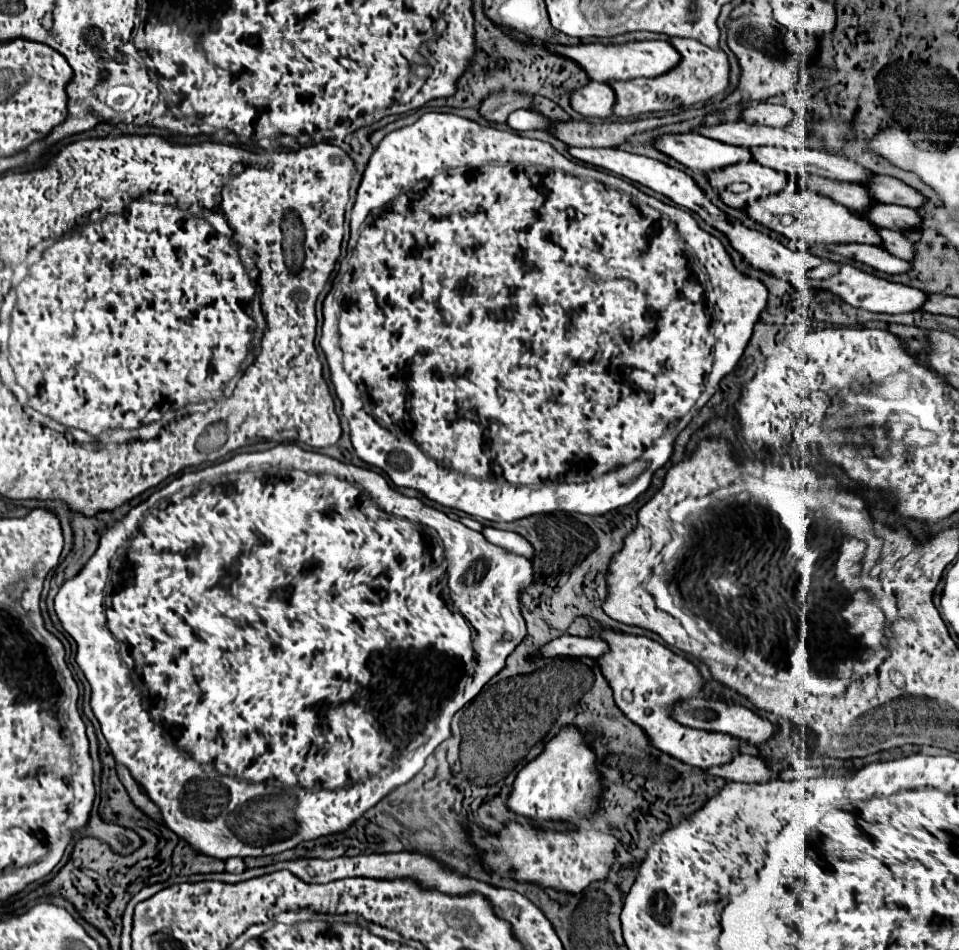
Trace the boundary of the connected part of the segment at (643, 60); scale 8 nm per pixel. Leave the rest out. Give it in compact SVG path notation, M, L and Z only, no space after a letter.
M628 42L622 46L602 46L602 44L582 44L582 46L554 46L548 44L548 50L572 58L578 62L592 80L596 82L612 82L612 80L634 80L634 78L656 78L672 70L682 58L678 50L670 42Z

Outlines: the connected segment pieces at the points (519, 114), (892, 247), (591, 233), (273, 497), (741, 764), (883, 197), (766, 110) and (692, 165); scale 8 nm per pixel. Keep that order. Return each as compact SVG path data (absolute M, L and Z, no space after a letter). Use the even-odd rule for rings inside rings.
M519 109L508 116L506 123L512 129L522 132L533 129L541 130L541 125L548 125L549 121L549 118L539 112Z
M880 228L880 236L882 236L882 248L886 248L890 254L902 260L914 258L914 242L910 242L904 234Z
M428 112L422 118L418 118L412 126L394 130L388 136L384 136L384 140L378 144L378 148L370 156L370 162L362 174L350 217L350 235L349 244L356 245L356 248L352 250L352 256L348 260L348 270L334 278L332 290L324 298L324 304L322 304L324 324L322 324L322 338L320 338L320 348L322 348L328 368L330 368L330 380L334 384L336 396L342 402L342 416L346 418L348 428L350 428L350 442L352 442L358 458L362 458L370 466L384 470L396 486L420 490L430 500L446 506L446 508L462 510L474 518L482 518L482 520L490 520L490 522L512 522L512 520L520 520L520 518L534 516L534 514L546 514L546 512L548 514L550 512L570 512L570 514L598 516L598 514L606 514L608 510L616 510L620 506L634 502L642 492L646 492L654 472L670 460L678 434L688 426L688 422L692 422L692 418L700 412L700 408L712 398L712 394L718 388L720 378L736 368L736 364L742 358L742 352L752 336L752 328L758 322L760 312L766 308L766 302L768 302L768 288L760 280L742 274L734 266L734 262L732 262L730 254L724 250L722 242L716 236L704 232L686 210L670 206L670 204L662 204L660 200L646 196L632 182L628 182L624 178L618 178L614 174L602 174L590 166L568 160L560 152L556 152L556 148L548 142L524 138L524 136L518 136L516 132L508 132L508 130L504 132L494 126L484 126L484 124L478 124L474 120L468 120L468 118L462 118L456 114ZM654 202L658 204L658 208L652 208ZM706 274L710 276L710 284L712 284L716 300L714 304L706 296Z
M279 444L279 445L277 445L277 446L275 446L275 447L273 447L273 448L271 448L271 449L268 449L268 450L265 450L265 451L258 451L258 452L242 452L242 454L236 454L236 456L232 456L232 458L230 458L230 460L224 460L224 462L218 462L218 464L212 464L212 466L208 466L208 468L200 468L200 470L192 470L192 472L184 472L184 474L182 474L182 476L178 476L178 478L174 478L174 480L172 480L172 482L170 482L170 484L166 484L166 486L164 486L164 488L162 488L162 490L156 490L156 492L154 492L154 494L152 494L152 496L150 496L150 498L148 498L148 500L144 500L144 502L142 502L142 504L138 504L138 506L134 506L134 508L132 508L132 510L130 510L130 512L128 512L128 514L126 514L126 516L124 516L124 518L122 518L122 520L116 520L116 522L112 522L112 524L110 524L110 526L108 526L108 528L106 528L106 530L104 530L104 534L102 534L102 538L100 538L100 546L98 546L98 550L96 550L96 552L94 552L94 556L92 556L92 558L90 558L90 560L88 560L88 562L86 562L86 564L84 564L84 566L82 566L82 570L80 570L80 572L78 572L78 574L76 574L76 576L72 576L72 578L70 578L70 580L66 580L66 582L64 582L64 584L62 584L62 586L60 586L60 590L58 590L58 594L56 594L56 600L54 600L54 606L56 606L56 614L58 614L58 618L60 618L60 622L62 622L62 626L64 626L64 630L66 630L66 632L68 632L68 634L70 634L70 636L72 636L72 638L74 638L74 640L76 640L76 644L78 644L78 654L76 654L76 662L78 662L78 666L80 666L80 668L82 668L82 672L84 672L84 676L86 676L86 678L88 678L88 682L90 682L90 688L92 688L92 700L90 700L90 704L92 704L92 710L94 710L94 716L96 716L96 718L98 718L98 722L100 722L100 726L102 726L102 734L104 734L104 738L106 738L106 740L108 740L108 746L110 746L110 750L112 750L112 754L114 754L114 758L116 758L116 762L118 762L118 764L122 764L122 766L126 766L126 768L128 768L128 770L130 770L130 774L132 774L132 776L134 776L134 780L136 780L136 782L138 782L138 784L140 784L140 786L142 786L142 788L144 788L144 790L146 790L146 794L148 794L148 796L150 796L150 800L152 800L152 802L154 802L154 804L156 804L156 806L158 806L158 810L160 810L160 816L162 816L162 820L164 820L164 824L166 824L166 826L168 826L168 828L170 828L170 830L172 830L172 832L174 832L174 834L176 834L176 836L178 836L178 838L182 838L182 840L186 840L186 842L188 842L188 844L190 844L190 846L192 846L192 850L194 850L194 852L198 852L198 854L206 854L206 856L212 856L212 858L218 858L218 860L226 860L226 858L230 858L230 856L240 856L240 858L246 858L246 856L274 856L274 854L280 854L280 852L284 852L284 850L288 850L288 848L294 848L294 846L298 846L298 844L300 844L300 842L304 842L304 840L314 840L314 838L318 838L318 836L326 836L326 834L334 834L334 832L342 832L342 830L346 830L346 828L348 828L348 826L350 826L350 824L352 824L352 822L354 822L354 820L356 820L356 818L360 818L360 816L362 816L362 814L364 814L364 812L366 812L366 810L370 810L370 808L372 808L372 806L374 806L374 804L376 804L376 802L378 802L378 800L382 800L382 798L384 798L384 796L386 796L386 794L388 794L388 792L390 792L390 790L394 790L394 788L398 788L398 786L400 786L400 784L406 784L406 782L408 782L408 780L412 780L412 778L414 778L414 776L416 776L416 774L418 774L418 772L420 772L420 770L422 770L422 766L424 766L424 760L426 760L426 758L428 758L428 756L430 756L430 754L432 754L432 752L434 752L434 748L436 748L436 746L438 746L438 744L442 744L442 742L444 742L444 740L446 740L446 738L448 738L448 736L450 736L450 722L452 722L452 716L454 716L454 714L456 714L456 712L458 712L458 710L460 710L460 708L462 708L462 706L464 706L464 704L466 704L466 702L470 702L470 700L472 700L472 698L474 698L474 696L476 696L476 694L478 694L478 692L480 692L480 690L482 690L482 688L484 688L484 684L486 684L486 682L488 682L488 680L490 680L490 678L492 678L492 676L496 676L496 674L498 674L498 672L500 672L500 670L502 670L502 668L504 668L504 662L506 662L506 658L508 658L508 654L512 654L512 650L514 650L514 648L516 648L516 646L518 646L518 644L520 644L520 642L522 642L522 640L524 640L524 636L526 636L526 622L524 622L524 618L522 618L522 610L520 610L520 594L522 594L522 590L526 590L526 586L530 586L530 584L534 584L534 576L532 576L532 568L530 568L530 562L528 562L528 560L526 560L526 558L522 558L522 556L516 556L516 554L510 554L510 552L506 552L506 550L502 550L502 548L500 548L500 546L494 546L494 544L490 544L490 542L486 542L486 538L482 538L482 534L480 534L480 532L474 532L474 530L470 530L470 528L466 528L466 526L464 526L464 524L460 524L460 522L456 522L456 520L450 520L450 518L448 518L448 516L446 516L446 514L444 514L444 512L440 512L440 510L436 510L436 508L432 508L432 506L426 506L426 504L424 504L424 502L422 502L422 500L418 500L418 498L410 498L410 496L404 496L404 494L402 494L402 492L398 492L398 490L394 490L394 488L390 488L390 486L388 486L388 482L386 482L386 480L384 480L384 476L382 476L382 474L378 474L378 472L374 472L374 470L368 470L368 468L358 468L358 466L350 466L350 464L344 464L344 462L340 462L340 460L336 460L336 458L330 458L330 456L324 456L324 454L318 454L318 452L308 452L308 450L302 450L302 448L300 448L300 446L298 446L298 445L297 445L297 444L287 444L287 445L286 445L286 444ZM416 522L418 522L418 524L422 524L422 526L428 526L428 528L432 528L432 530L434 530L434 532L436 532L436 534L438 534L438 538L440 538L440 540L442 540L442 542L438 542L438 538L434 538L434 534L426 534L426 530L422 530L422 526L418 526L418 524L416 524Z
M744 754L734 758L734 762L730 764L708 768L708 772L732 782L768 782L776 778L776 774L764 764L762 758L744 756Z
M878 176L866 186L874 192L876 200L882 204L890 202L890 204L900 204L900 206L910 206L910 208L922 208L926 204L926 196L922 192L890 176Z
M758 104L758 106L750 106L742 112L742 118L750 124L764 124L764 126L778 126L778 128L786 128L792 120L796 120L794 110L786 108L786 106L778 106L778 104Z
M670 134L656 142L656 148L690 170L710 174L738 162L752 162L752 152L742 146L710 140L702 134Z

